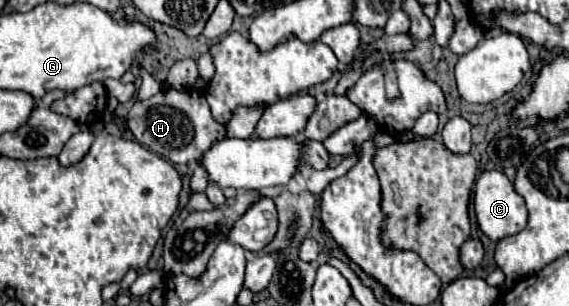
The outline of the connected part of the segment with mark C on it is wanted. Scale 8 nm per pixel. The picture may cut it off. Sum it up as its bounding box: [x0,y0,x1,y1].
[475,170,527,242]

